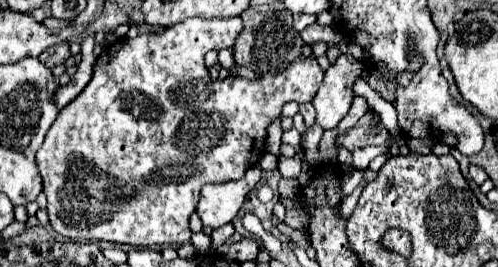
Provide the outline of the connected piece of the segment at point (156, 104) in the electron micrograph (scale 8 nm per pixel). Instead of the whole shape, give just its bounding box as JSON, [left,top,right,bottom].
[37,17,323,249]

